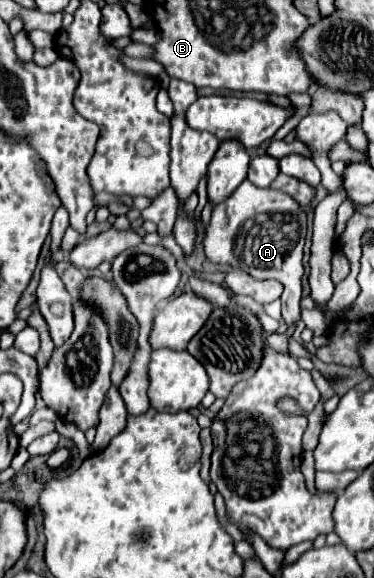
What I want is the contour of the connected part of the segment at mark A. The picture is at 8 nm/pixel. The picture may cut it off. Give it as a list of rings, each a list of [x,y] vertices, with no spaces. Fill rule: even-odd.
[[[243,180],[237,190],[213,208],[211,224],[203,240],[205,254],[213,264],[227,264],[257,280],[279,280],[283,284],[281,304],[287,324],[299,322],[299,300],[303,290],[303,246],[307,234],[307,212],[285,192],[257,188]]]

